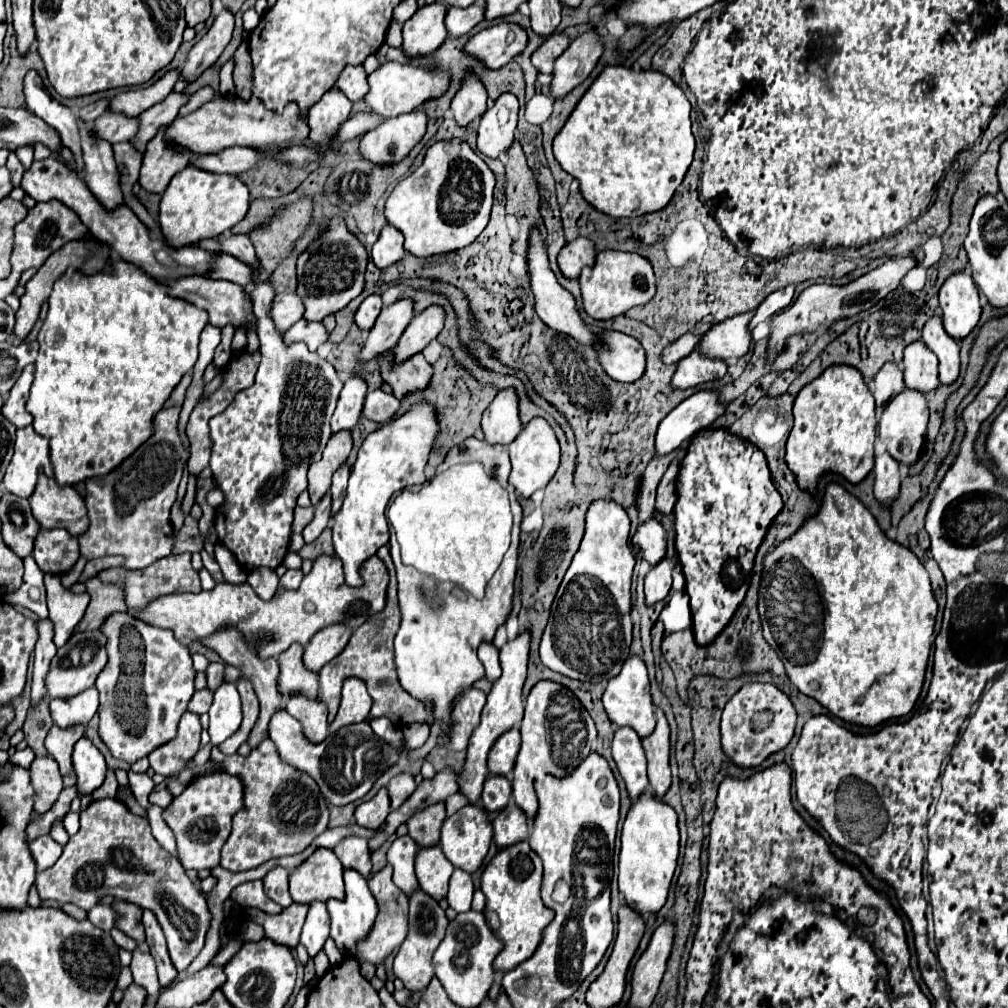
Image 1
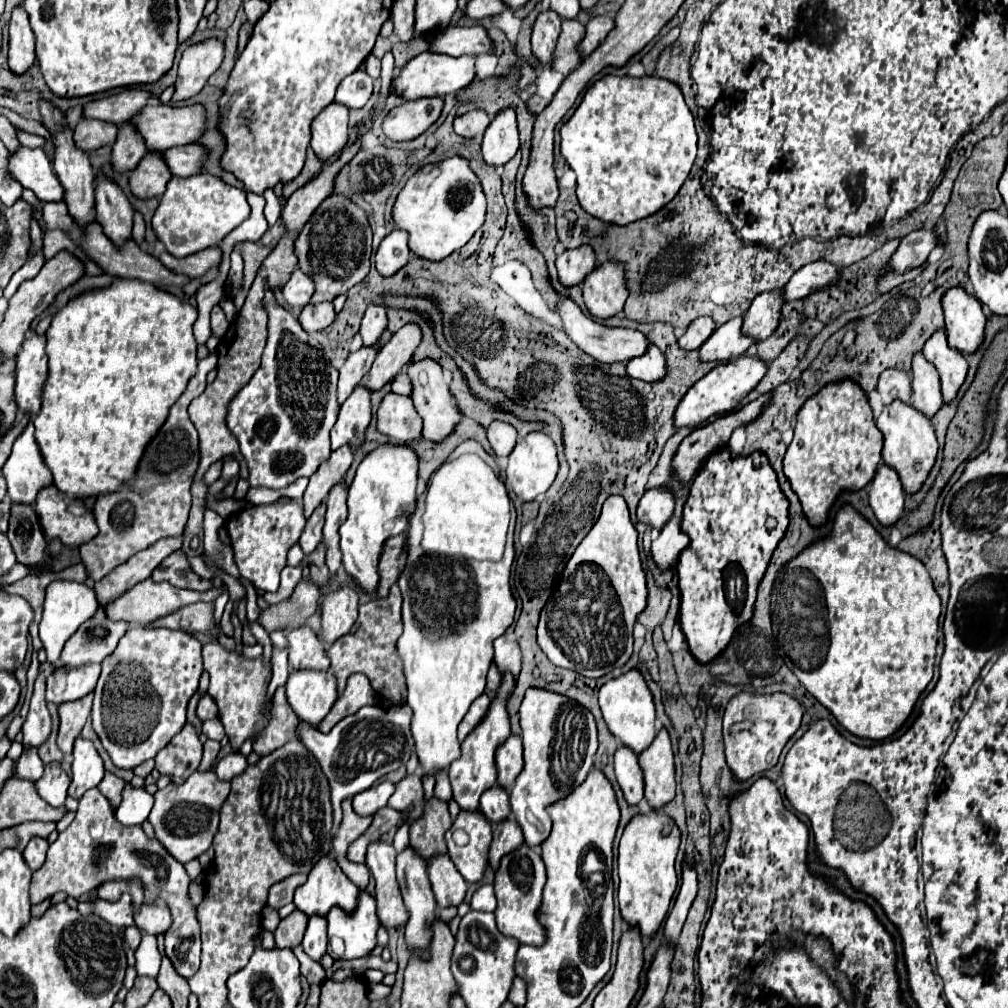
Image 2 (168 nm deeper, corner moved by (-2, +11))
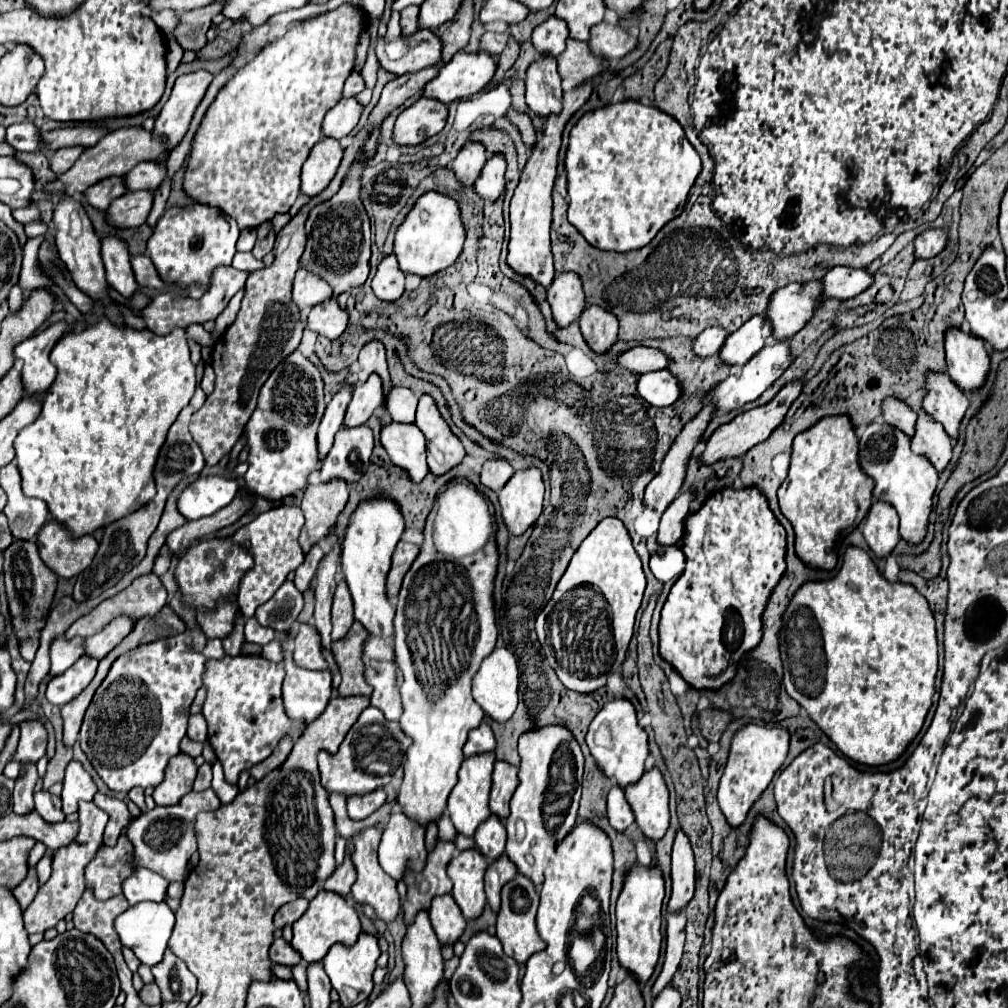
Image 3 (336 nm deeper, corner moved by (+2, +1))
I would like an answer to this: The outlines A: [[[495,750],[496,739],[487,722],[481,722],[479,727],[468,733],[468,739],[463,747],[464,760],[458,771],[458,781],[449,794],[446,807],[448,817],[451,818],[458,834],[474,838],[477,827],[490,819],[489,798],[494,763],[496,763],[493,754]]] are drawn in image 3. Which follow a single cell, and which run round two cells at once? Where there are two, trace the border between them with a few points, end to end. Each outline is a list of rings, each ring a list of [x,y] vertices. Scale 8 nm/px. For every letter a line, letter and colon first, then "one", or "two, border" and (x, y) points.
A: two, border (492, 753), (480, 753), (473, 757), (464, 758)

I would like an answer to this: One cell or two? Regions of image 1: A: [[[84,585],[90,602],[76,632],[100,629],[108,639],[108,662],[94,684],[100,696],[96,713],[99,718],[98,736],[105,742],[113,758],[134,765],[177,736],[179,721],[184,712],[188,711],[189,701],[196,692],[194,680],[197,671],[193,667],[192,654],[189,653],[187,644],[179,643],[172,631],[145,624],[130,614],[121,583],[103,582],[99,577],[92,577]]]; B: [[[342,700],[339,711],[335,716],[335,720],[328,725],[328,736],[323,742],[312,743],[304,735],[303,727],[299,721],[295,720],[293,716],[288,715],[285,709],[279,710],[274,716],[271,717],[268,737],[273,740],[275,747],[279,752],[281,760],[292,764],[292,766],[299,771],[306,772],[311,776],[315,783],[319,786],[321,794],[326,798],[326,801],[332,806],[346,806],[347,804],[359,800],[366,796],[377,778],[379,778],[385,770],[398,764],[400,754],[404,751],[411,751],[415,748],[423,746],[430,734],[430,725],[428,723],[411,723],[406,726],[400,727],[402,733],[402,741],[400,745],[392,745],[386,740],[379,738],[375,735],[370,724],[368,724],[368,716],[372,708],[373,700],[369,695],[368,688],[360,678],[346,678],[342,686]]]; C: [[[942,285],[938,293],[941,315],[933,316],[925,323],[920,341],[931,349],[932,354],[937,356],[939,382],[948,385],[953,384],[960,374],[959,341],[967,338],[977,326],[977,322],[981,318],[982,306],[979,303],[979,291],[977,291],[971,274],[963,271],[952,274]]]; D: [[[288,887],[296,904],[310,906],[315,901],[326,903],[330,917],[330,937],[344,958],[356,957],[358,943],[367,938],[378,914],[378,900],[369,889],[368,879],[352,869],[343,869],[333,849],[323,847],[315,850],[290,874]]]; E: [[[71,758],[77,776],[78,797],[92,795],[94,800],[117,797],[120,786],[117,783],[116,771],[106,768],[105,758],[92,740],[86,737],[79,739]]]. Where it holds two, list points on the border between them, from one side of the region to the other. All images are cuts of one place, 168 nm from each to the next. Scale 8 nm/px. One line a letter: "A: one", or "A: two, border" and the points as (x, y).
A: two, border (128, 612), (116, 612), (109, 615), (103, 621), (100, 629)
B: two, border (366, 720), (348, 723), (329, 734)
C: two, border (941, 315), (942, 327), (958, 341)
D: two, border (344, 869), (344, 897), (342, 899), (331, 898), (326, 903)
E: two, border (108, 770), (103, 781), (92, 794)

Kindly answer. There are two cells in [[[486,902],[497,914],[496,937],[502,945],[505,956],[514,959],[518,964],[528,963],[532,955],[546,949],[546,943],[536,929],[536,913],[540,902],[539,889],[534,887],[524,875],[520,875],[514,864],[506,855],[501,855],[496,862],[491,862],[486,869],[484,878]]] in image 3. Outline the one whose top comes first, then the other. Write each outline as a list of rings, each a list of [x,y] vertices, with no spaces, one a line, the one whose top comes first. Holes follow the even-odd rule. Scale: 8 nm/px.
[[[501,855],[496,862],[491,862],[486,869],[484,878],[484,891],[486,894],[486,902],[493,910],[493,913],[498,914],[501,908],[501,890],[506,883],[512,881],[517,874],[517,869],[510,862],[506,855]]]
[[[517,872],[515,878],[506,883],[501,890],[501,908],[496,915],[496,937],[502,945],[505,956],[514,959],[518,964],[528,963],[532,955],[546,949],[546,943],[536,929],[536,913],[540,902],[539,889],[534,887],[524,875]]]

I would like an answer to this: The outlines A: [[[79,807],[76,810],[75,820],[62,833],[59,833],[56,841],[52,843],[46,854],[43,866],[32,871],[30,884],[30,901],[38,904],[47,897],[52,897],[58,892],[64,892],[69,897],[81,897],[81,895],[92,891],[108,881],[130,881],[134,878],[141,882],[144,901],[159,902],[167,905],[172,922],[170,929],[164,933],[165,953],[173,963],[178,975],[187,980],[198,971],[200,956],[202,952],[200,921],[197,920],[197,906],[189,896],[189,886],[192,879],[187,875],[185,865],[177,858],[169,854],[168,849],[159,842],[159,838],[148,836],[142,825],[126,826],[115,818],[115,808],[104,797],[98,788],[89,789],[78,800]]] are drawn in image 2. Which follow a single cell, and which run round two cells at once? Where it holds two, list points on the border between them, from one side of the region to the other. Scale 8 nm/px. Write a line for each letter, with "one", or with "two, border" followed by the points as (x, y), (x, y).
A: one

